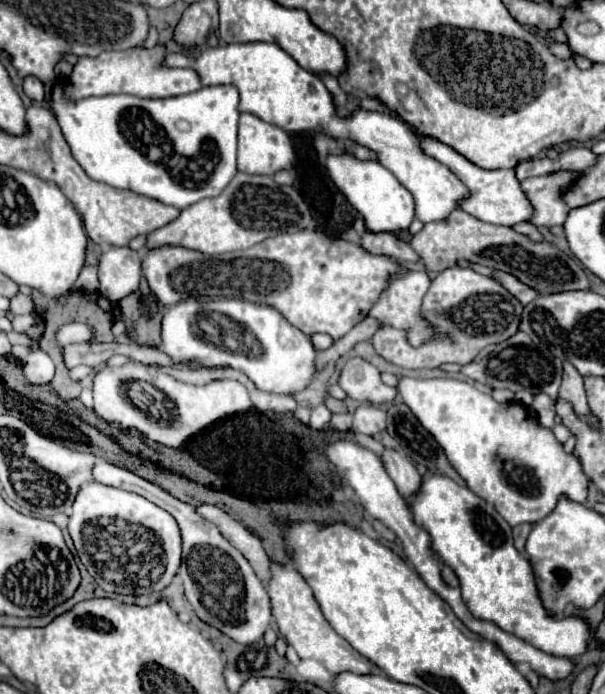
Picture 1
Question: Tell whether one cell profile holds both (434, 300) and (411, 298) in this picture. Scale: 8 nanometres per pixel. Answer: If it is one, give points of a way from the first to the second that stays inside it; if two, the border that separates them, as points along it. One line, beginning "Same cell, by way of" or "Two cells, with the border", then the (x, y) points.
Two cells, with the border (432, 340), (439, 336), (438, 329), (431, 325), (421, 313), (422, 302), (431, 286), (432, 277)

